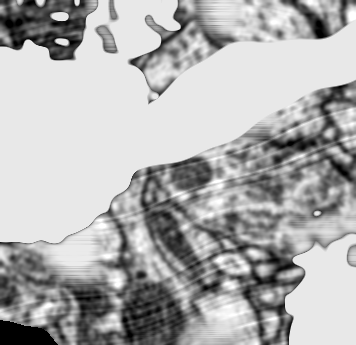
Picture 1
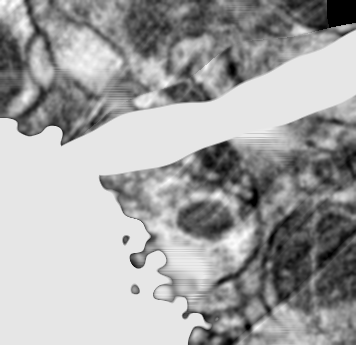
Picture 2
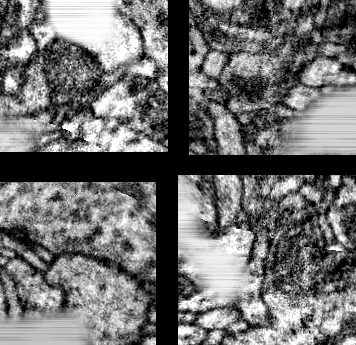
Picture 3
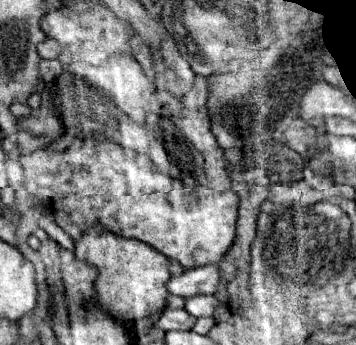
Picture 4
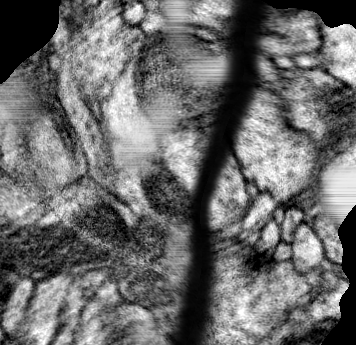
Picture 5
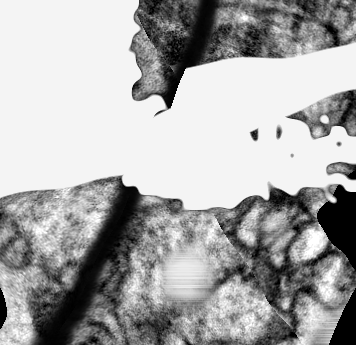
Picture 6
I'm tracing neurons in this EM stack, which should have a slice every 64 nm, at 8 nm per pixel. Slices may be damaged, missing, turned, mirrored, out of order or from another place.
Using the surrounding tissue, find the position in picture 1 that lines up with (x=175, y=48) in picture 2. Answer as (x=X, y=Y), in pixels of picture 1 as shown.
(x=129, y=285)

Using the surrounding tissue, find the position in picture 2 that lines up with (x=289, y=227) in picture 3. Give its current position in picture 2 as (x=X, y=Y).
(x=333, y=235)

